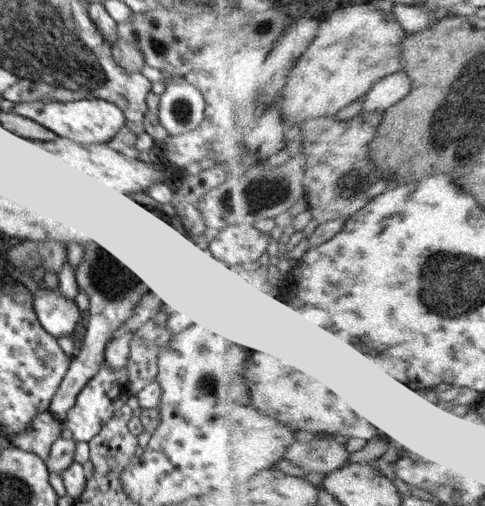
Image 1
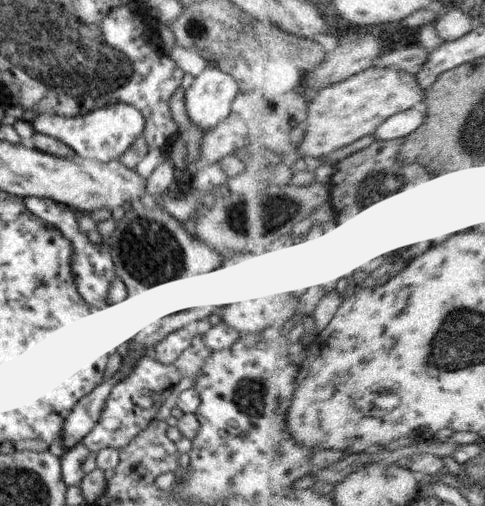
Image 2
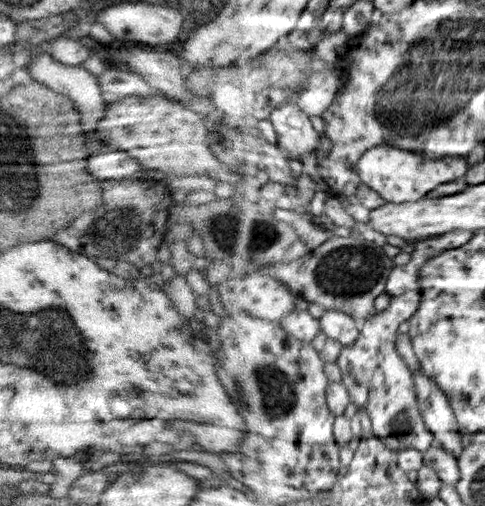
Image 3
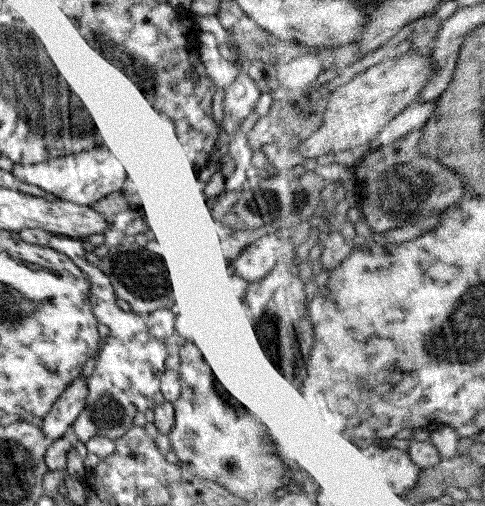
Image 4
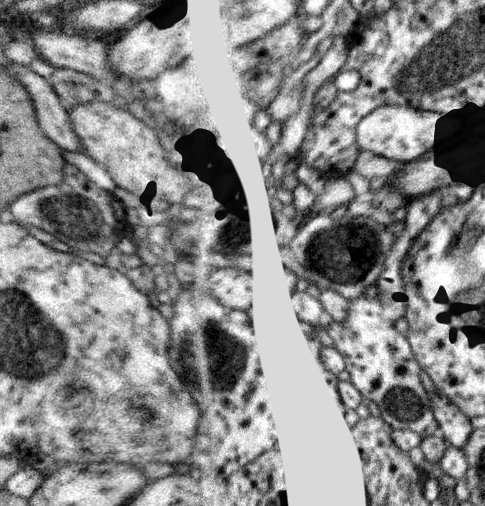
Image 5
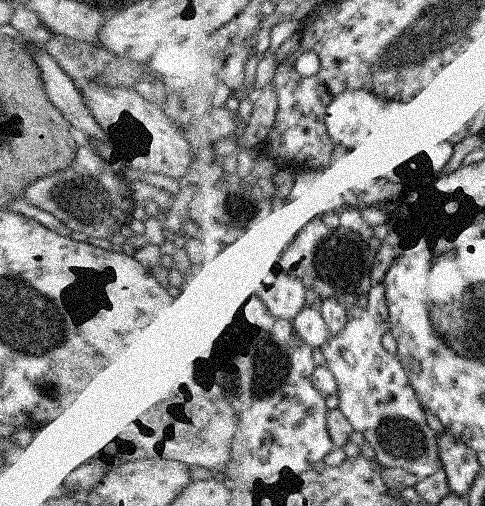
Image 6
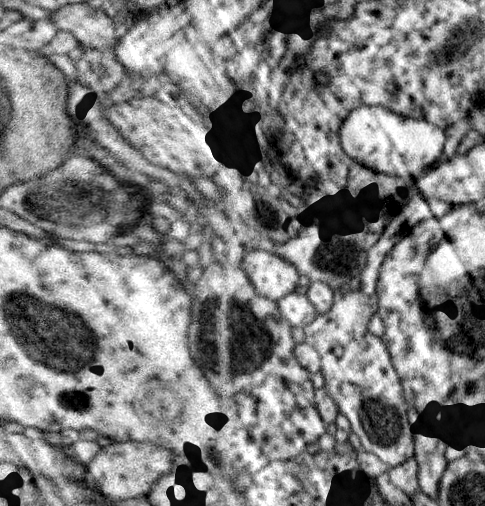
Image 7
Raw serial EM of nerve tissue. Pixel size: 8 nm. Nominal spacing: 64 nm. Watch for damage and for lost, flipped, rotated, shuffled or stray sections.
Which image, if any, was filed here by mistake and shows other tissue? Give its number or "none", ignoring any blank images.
none

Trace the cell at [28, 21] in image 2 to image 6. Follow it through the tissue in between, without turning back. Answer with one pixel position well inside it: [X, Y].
[420, 39]

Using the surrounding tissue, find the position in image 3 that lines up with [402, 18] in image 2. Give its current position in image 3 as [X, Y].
[119, 38]

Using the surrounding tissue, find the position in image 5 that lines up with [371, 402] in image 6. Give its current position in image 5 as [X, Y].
[379, 373]

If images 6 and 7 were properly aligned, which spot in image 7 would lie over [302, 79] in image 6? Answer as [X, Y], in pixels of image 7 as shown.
[315, 93]

